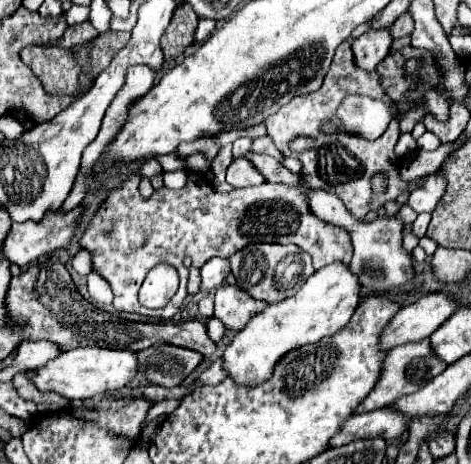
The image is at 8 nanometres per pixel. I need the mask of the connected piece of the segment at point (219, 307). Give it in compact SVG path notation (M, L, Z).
M221 285L215 293L215 317L231 331L241 331L247 321L267 305L243 293L237 285Z

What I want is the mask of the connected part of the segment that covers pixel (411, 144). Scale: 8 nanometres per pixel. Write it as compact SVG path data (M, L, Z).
M405 133L399 137L399 141L395 145L395 155L397 155L397 159L403 159L411 151L415 151L415 139L411 137L411 133Z

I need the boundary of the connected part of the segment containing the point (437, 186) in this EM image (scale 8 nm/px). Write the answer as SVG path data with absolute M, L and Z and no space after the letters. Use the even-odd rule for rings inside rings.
M431 173L425 183L421 187L417 187L411 195L409 195L409 201L407 205L415 211L415 213L421 213L421 211L427 211L431 213L437 203L441 201L443 193L445 193L445 187L447 187L447 181L441 177L441 173Z

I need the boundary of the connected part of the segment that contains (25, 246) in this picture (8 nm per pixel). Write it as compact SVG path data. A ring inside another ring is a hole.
M79 205L77 209L69 211L69 213L61 213L55 211L51 213L51 217L47 217L47 221L43 221L43 225L35 225L33 221L25 221L25 223L13 223L5 241L3 241L3 259L7 259L9 263L15 263L19 267L25 267L33 261L37 261L41 255L51 253L53 249L61 249L69 243L69 239L75 235L75 231L79 229L77 221L81 215L83 207Z

